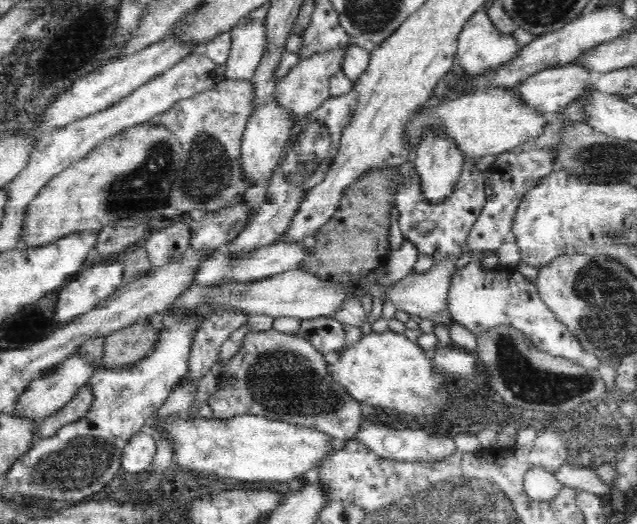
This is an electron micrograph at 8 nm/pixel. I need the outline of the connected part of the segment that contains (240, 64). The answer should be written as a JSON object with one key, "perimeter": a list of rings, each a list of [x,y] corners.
{"perimeter":[[[252,20],[231,28],[232,46],[225,78],[228,80],[252,80],[265,54],[267,33],[264,21]]]}

